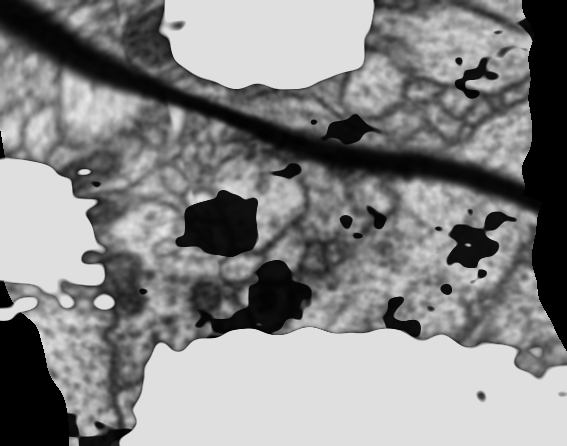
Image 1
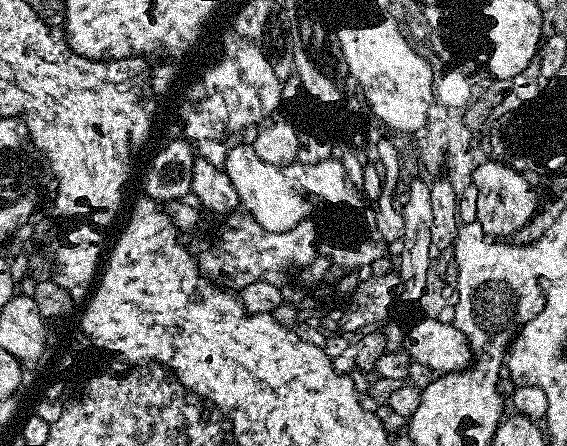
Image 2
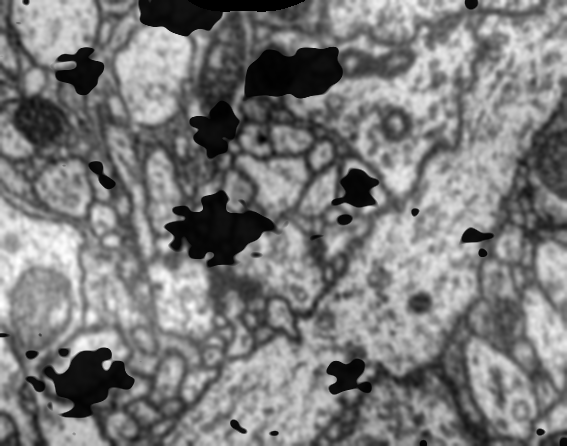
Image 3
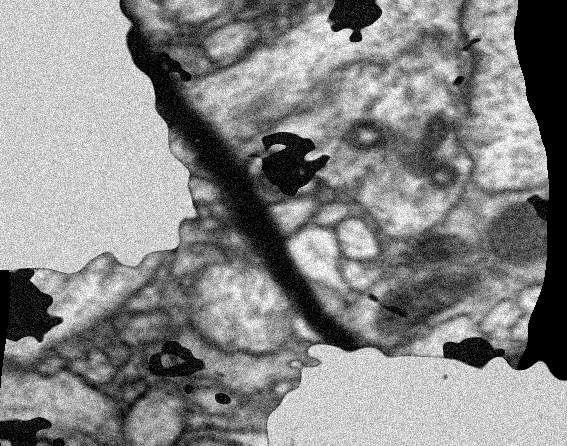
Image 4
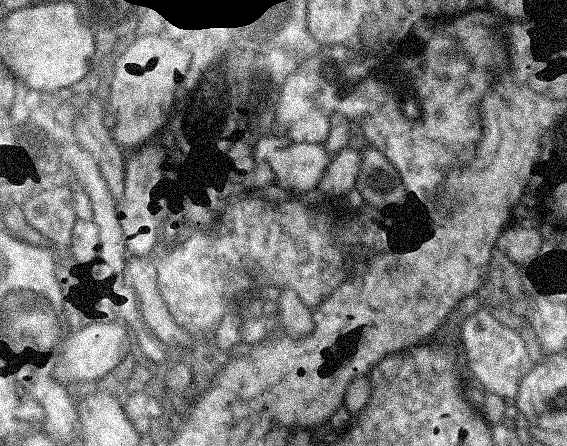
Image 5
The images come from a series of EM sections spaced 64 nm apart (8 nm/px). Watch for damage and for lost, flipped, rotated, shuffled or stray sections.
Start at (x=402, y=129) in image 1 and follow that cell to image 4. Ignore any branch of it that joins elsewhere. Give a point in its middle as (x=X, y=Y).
(x=134, y=368)

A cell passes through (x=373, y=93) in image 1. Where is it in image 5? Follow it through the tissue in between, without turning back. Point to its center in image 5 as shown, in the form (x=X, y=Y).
(x=92, y=353)

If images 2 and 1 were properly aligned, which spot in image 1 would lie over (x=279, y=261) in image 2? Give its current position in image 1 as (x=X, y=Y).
(x=333, y=184)

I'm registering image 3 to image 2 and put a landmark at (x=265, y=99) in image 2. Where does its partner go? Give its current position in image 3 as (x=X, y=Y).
(x=295, y=105)

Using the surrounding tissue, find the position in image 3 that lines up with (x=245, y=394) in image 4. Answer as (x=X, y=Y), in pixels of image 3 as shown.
(x=113, y=275)

